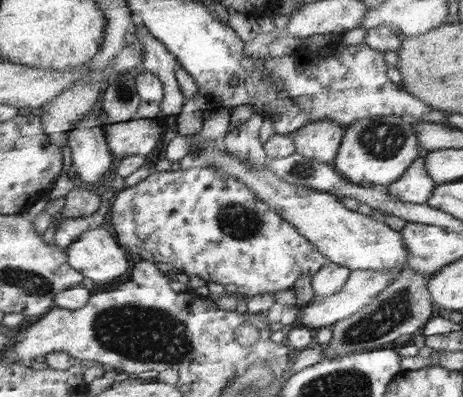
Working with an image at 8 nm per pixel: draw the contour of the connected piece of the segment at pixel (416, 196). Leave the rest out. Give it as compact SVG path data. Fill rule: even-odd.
M419 157L410 170L403 175L399 182L389 186L389 192L399 200L413 204L428 204L435 193L435 180L427 174L425 159Z

